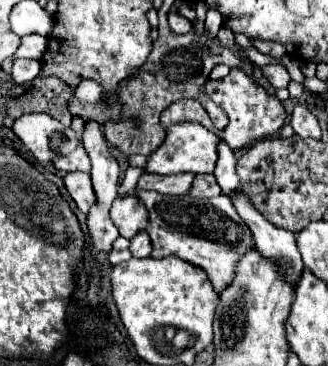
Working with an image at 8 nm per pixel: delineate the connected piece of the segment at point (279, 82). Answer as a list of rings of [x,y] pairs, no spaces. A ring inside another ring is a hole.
[[[267,64],[261,70],[263,70],[263,76],[269,80],[269,84],[273,88],[287,88],[291,78],[289,78],[287,70],[281,64]]]

